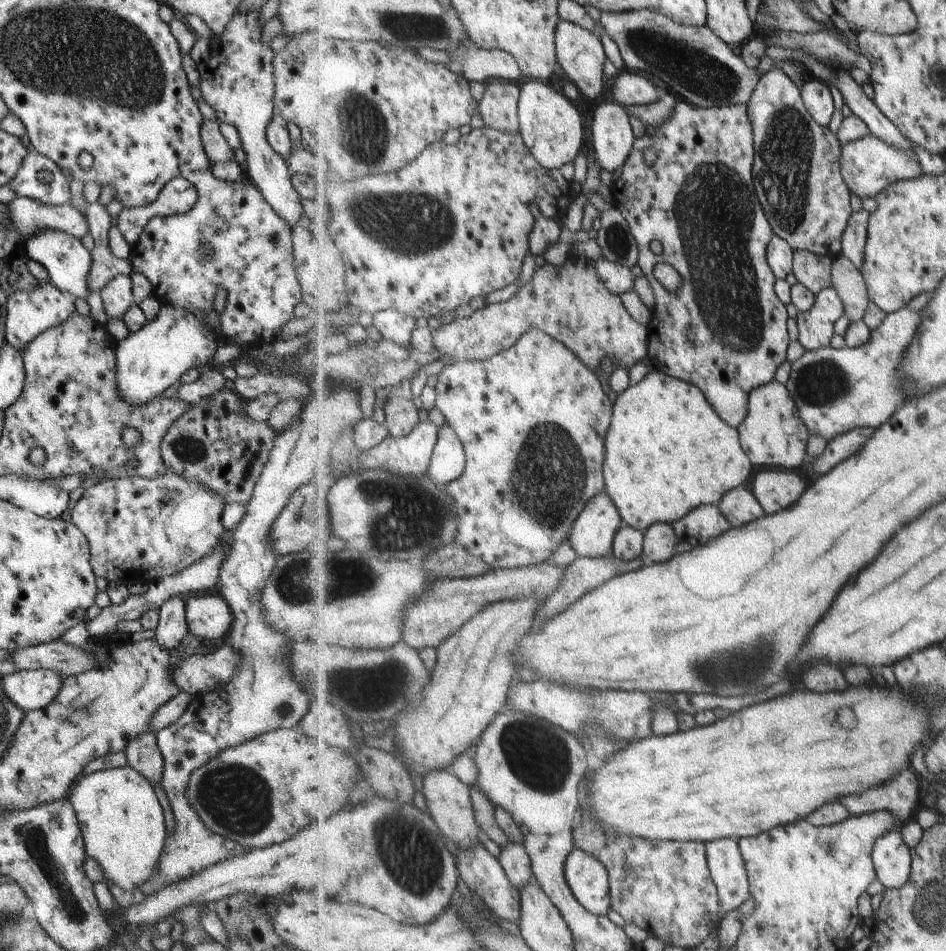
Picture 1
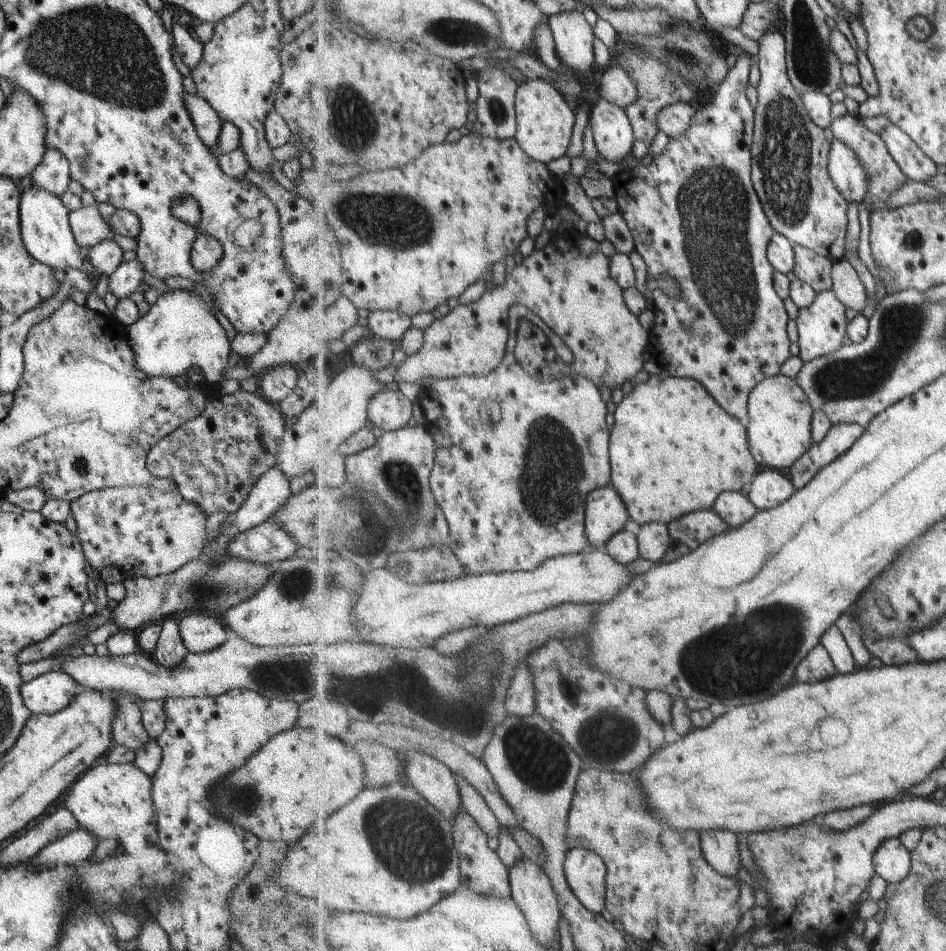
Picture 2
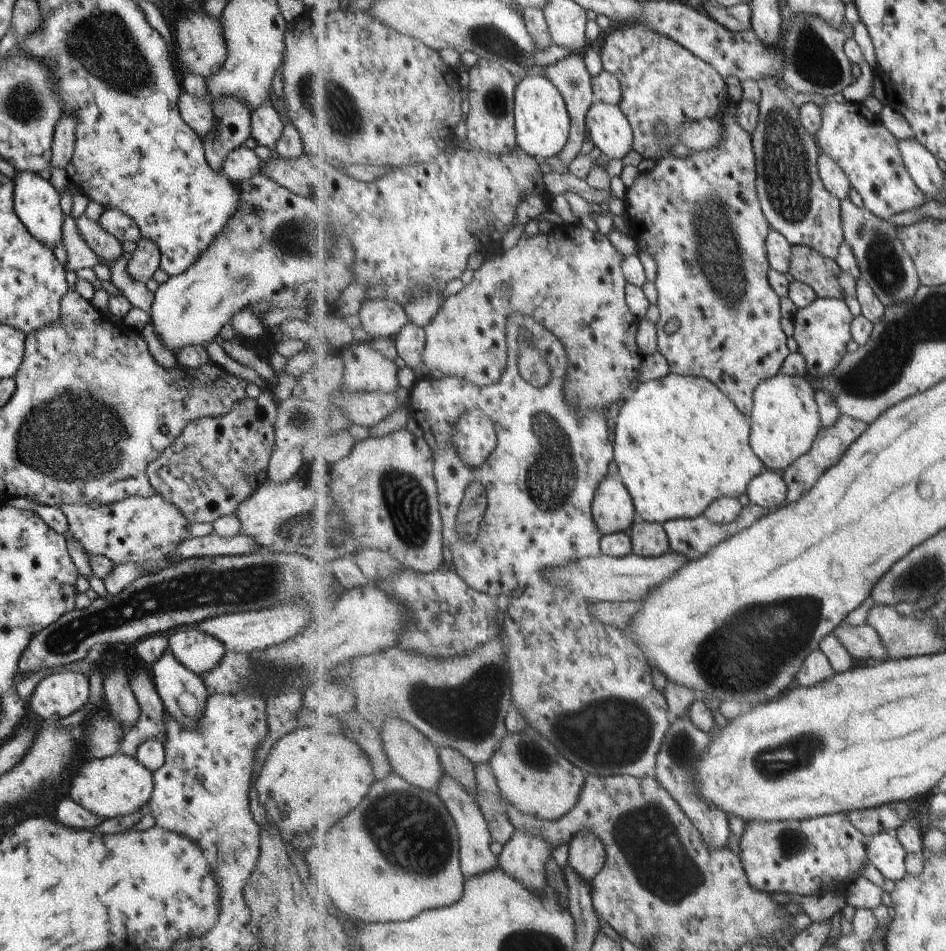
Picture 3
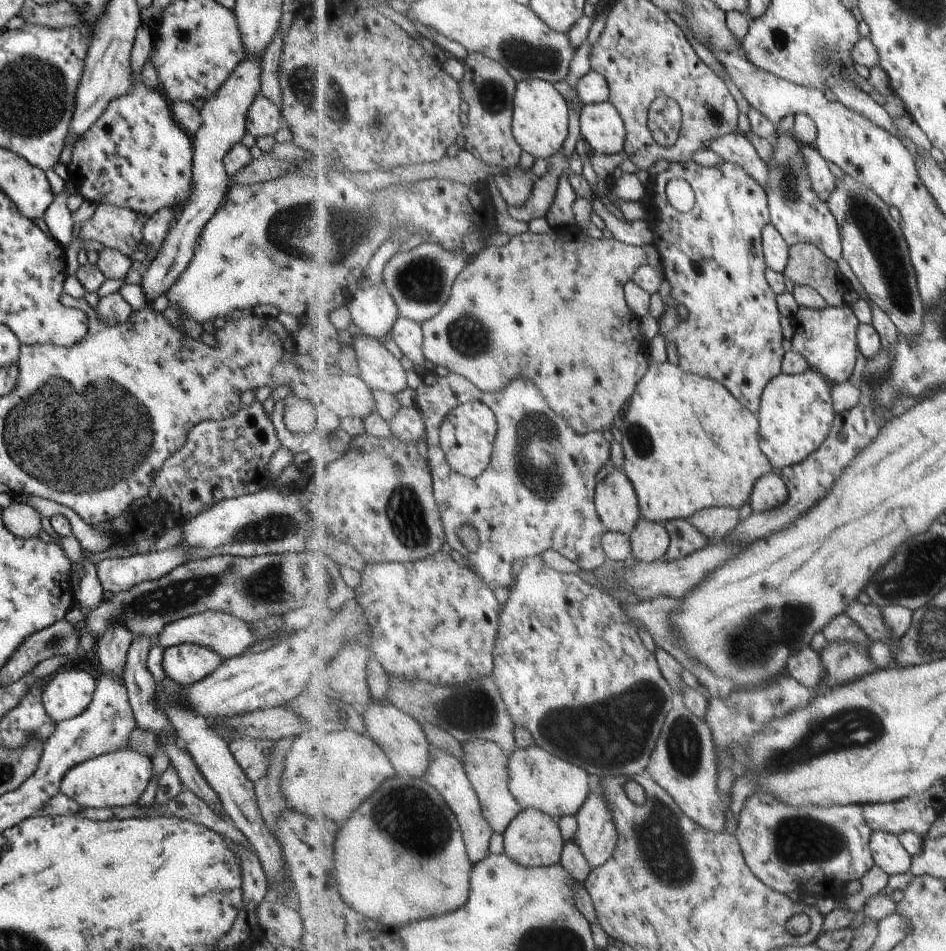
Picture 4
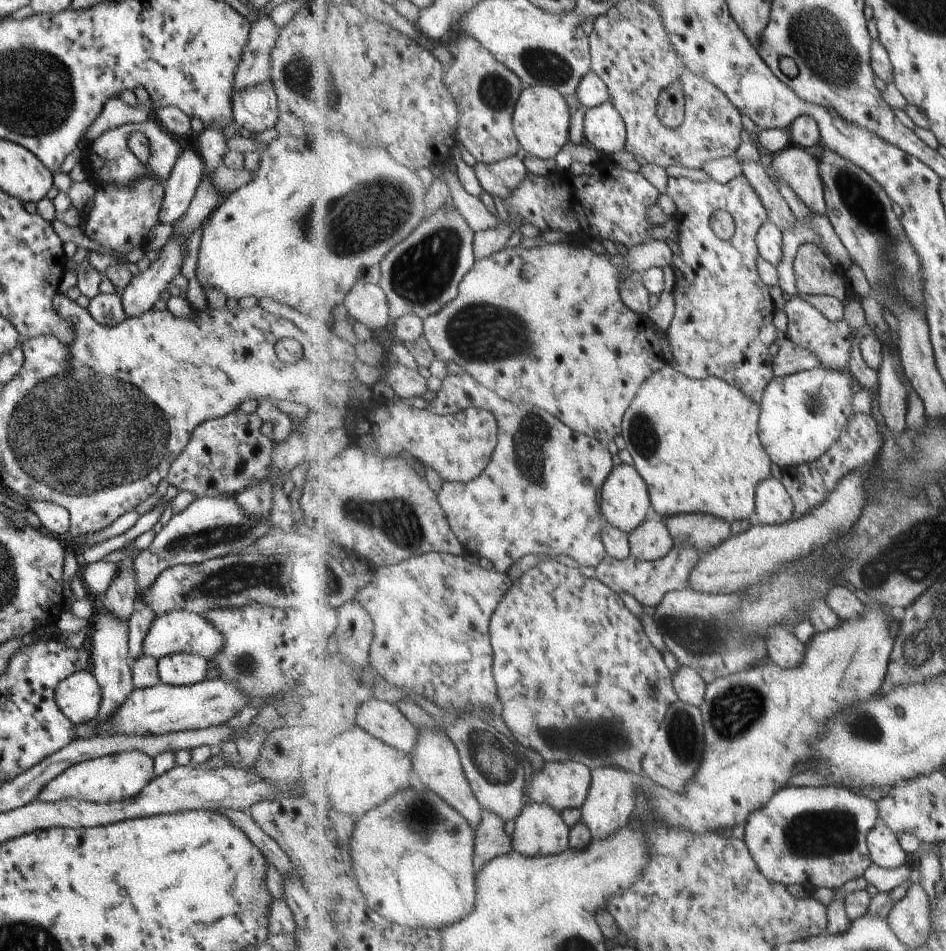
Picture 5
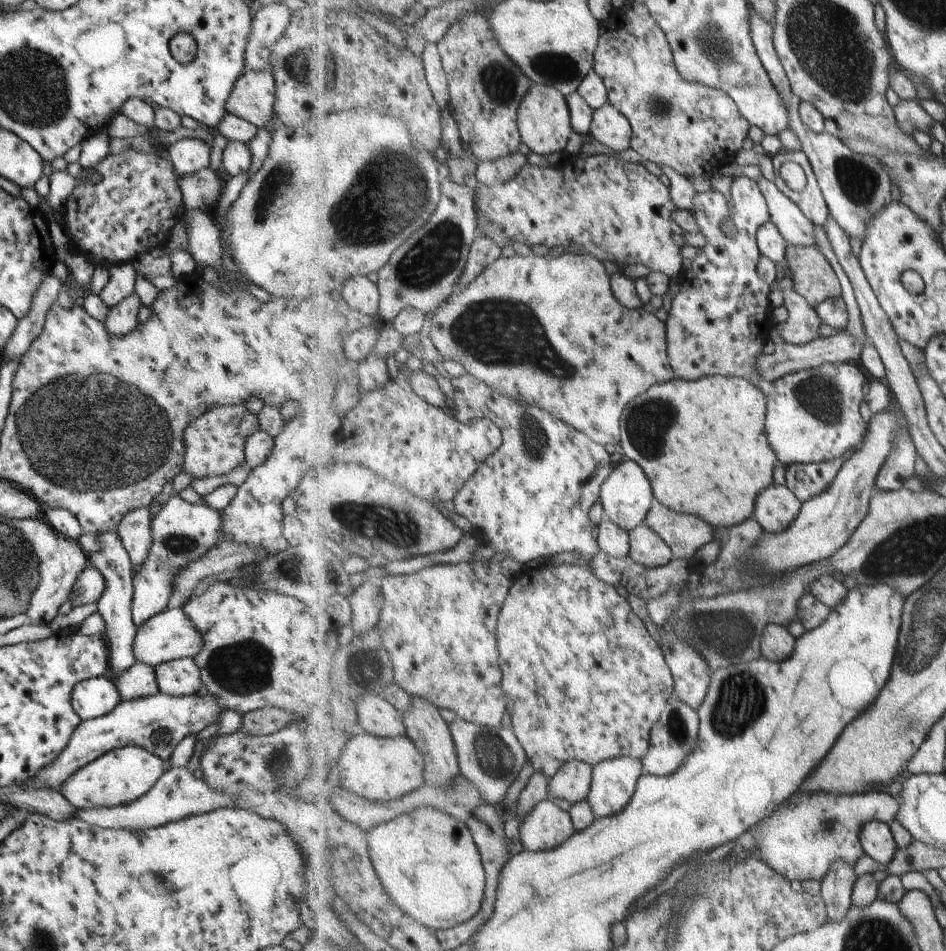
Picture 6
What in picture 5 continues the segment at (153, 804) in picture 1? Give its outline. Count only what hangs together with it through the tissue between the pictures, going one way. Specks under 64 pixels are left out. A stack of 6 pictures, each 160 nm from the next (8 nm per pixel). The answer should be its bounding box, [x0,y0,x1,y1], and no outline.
[36,750,152,803]

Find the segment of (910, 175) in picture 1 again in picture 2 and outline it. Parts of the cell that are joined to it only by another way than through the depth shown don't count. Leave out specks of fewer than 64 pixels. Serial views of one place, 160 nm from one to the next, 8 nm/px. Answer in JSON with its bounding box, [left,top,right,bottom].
[829,140,871,203]

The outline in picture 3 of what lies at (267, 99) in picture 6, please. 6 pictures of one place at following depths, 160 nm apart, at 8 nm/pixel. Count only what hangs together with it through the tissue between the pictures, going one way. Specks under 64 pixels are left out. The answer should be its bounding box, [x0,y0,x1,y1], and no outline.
[250,102,282,149]

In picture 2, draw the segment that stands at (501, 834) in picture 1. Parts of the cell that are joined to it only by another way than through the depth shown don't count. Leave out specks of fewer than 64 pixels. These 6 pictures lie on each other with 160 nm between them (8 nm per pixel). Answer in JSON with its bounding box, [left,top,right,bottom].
[455,775,502,838]

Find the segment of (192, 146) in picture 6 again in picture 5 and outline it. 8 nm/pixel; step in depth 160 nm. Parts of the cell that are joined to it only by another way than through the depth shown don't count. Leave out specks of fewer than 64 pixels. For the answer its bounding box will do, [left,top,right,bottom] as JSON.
[157,148,203,226]

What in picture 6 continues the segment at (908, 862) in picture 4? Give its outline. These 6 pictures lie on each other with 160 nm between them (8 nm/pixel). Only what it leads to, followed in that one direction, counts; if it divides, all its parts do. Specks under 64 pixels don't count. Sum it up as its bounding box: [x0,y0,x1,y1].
[860,819,898,866]

